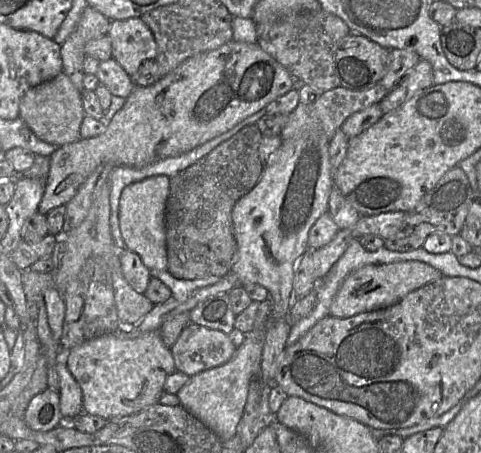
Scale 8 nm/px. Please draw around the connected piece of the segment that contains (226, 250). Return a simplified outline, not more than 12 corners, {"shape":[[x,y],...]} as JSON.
{"shape":[[257,124],[170,178],[167,271],[223,277],[232,209],[265,165]]}

